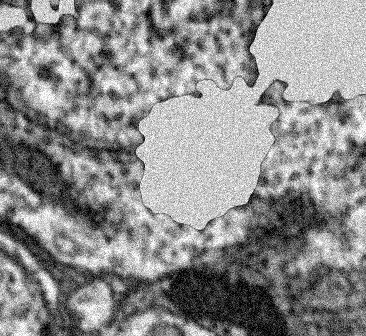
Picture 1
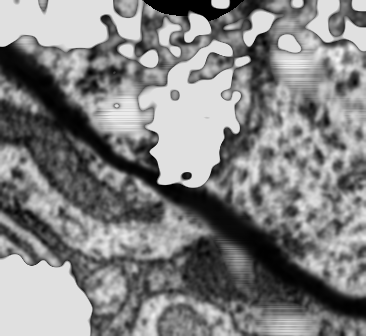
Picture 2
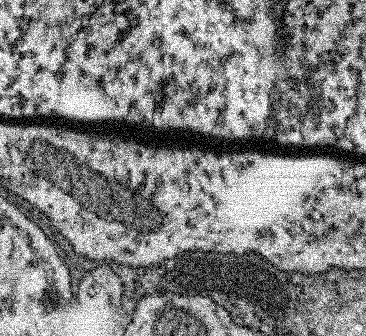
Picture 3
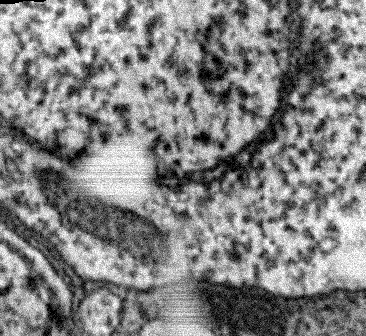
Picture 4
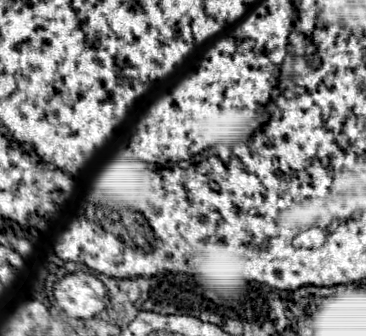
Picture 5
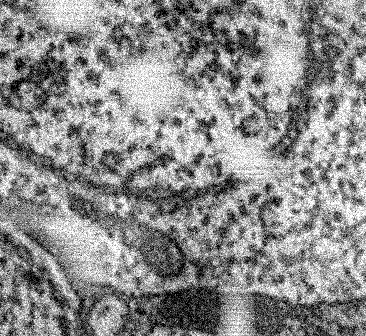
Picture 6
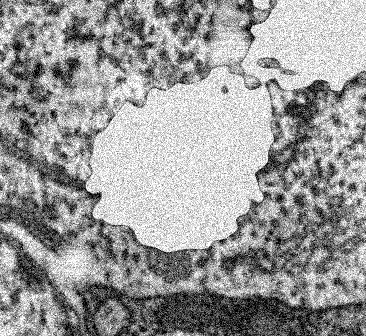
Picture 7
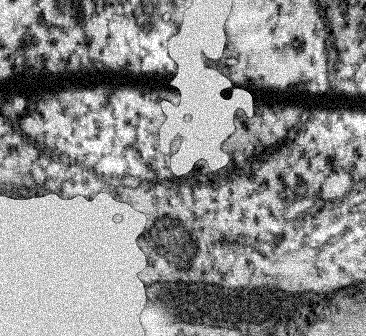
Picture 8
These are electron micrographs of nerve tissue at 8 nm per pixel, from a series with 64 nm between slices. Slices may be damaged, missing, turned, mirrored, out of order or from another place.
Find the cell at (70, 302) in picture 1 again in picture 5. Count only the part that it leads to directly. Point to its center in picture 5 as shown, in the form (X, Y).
(82, 295)

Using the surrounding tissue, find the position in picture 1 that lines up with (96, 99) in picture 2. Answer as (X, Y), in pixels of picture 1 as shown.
(110, 77)

